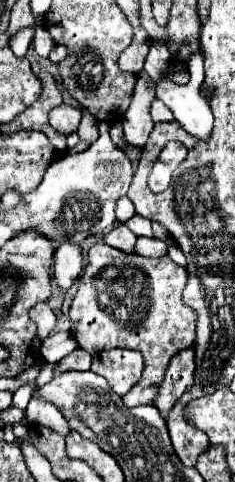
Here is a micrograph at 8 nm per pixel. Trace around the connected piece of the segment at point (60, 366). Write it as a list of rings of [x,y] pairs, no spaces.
[[[76,350],[56,364],[56,376],[66,370],[90,370],[92,356],[86,350]]]

